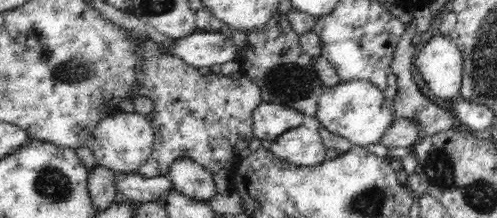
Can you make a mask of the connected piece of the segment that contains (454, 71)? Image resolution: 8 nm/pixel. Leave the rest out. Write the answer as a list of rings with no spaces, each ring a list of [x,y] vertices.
[[[447,35],[432,37],[415,56],[417,70],[431,93],[444,100],[460,97],[463,55]]]

